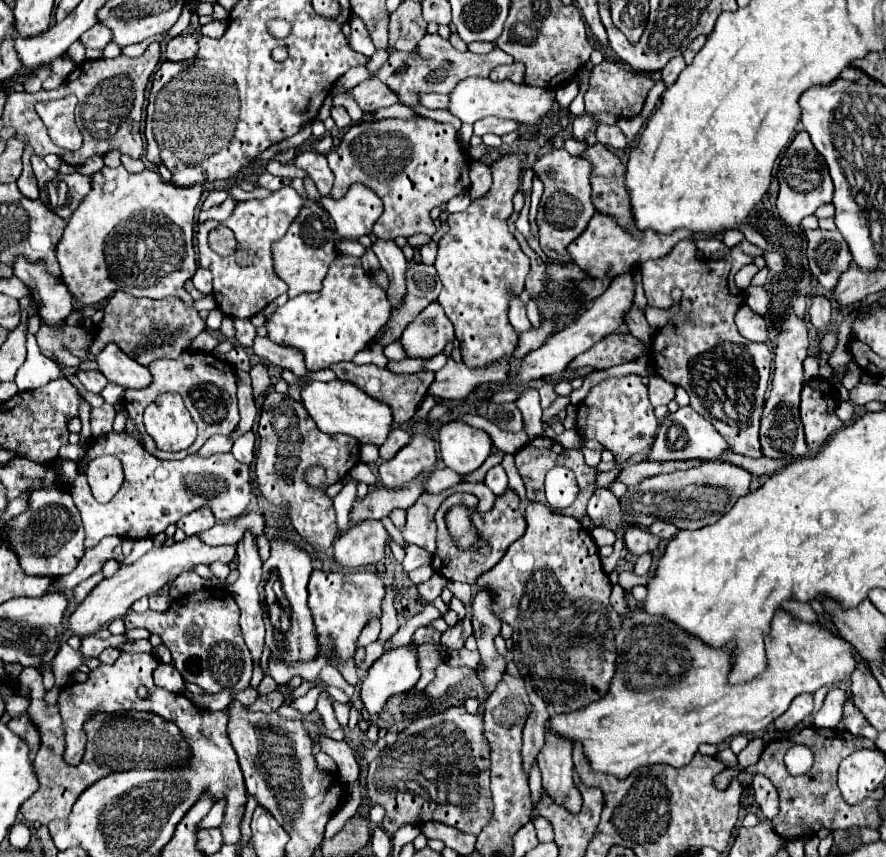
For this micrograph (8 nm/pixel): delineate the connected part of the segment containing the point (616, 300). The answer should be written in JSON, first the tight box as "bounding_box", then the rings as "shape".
{"bounding_box":[514,273,634,381],"shape":[[[622,273],[620,277],[616,277],[612,281],[612,285],[604,291],[604,295],[600,295],[590,309],[586,309],[572,325],[568,325],[564,331],[554,333],[542,347],[534,349],[532,353],[528,353],[528,357],[522,359],[522,365],[516,373],[514,381],[536,381],[536,379],[544,379],[544,377],[558,377],[564,373],[564,369],[568,367],[568,363],[572,359],[576,359],[580,353],[588,351],[596,341],[600,341],[602,337],[618,331],[624,323],[624,315],[630,311],[634,301],[634,281],[630,273]]]}

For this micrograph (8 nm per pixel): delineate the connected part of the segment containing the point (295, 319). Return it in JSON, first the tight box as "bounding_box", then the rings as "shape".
{"bounding_box":[266,255,390,371],"shape":[[[338,255],[324,277],[322,291],[288,299],[286,305],[278,307],[278,311],[266,319],[266,329],[274,343],[302,349],[306,367],[310,371],[318,371],[330,363],[352,361],[358,351],[374,341],[376,333],[388,323],[388,319],[390,303],[386,293],[374,277],[362,269],[360,259]]]}

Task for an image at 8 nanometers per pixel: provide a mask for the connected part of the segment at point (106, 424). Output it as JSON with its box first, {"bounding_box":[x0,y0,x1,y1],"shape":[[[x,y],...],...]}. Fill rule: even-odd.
{"bounding_box":[90,403,116,437],"shape":[[[104,403],[98,409],[92,409],[92,417],[90,417],[90,425],[92,425],[92,437],[100,437],[108,431],[112,431],[112,423],[114,423],[114,415],[116,409],[108,403]]]}

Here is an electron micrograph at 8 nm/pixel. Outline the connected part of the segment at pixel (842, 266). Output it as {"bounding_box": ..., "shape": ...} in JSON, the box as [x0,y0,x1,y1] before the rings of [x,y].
{"bounding_box":[804,229,852,291],"shape":[[[816,229],[804,233],[808,239],[808,265],[812,275],[816,275],[824,289],[834,291],[840,275],[852,265],[852,253],[848,249],[848,243],[838,229]]]}

